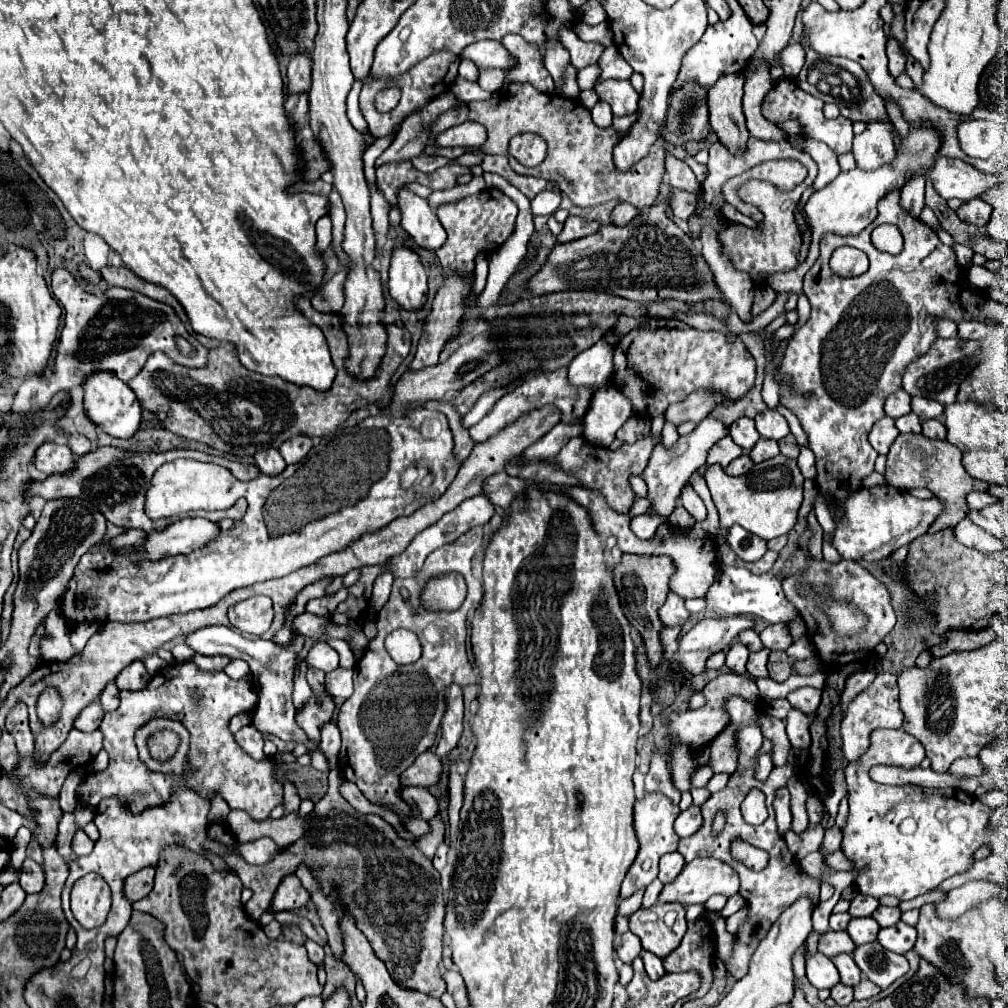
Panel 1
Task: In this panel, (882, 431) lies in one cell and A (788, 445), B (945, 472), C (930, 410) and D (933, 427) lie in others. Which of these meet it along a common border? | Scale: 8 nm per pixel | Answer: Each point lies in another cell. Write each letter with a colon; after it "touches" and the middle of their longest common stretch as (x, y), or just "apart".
A: apart
B: touches (891, 443)
C: apart
D: apart

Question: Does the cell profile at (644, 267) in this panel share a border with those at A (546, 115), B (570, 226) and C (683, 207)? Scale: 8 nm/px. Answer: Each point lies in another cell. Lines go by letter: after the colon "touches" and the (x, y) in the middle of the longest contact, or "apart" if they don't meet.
A: touches (654, 202)
B: touches (581, 237)
C: touches (669, 201)

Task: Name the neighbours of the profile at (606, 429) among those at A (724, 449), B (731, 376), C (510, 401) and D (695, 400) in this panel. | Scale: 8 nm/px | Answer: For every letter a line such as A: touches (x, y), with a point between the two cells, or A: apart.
A: apart
B: touches (622, 395)
C: touches (587, 405)
D: apart

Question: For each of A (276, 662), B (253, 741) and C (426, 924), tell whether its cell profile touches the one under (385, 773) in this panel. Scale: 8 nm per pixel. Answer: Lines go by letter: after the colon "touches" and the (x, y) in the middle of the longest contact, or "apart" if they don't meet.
A: touches (340, 744)
B: apart
C: touches (341, 772)

